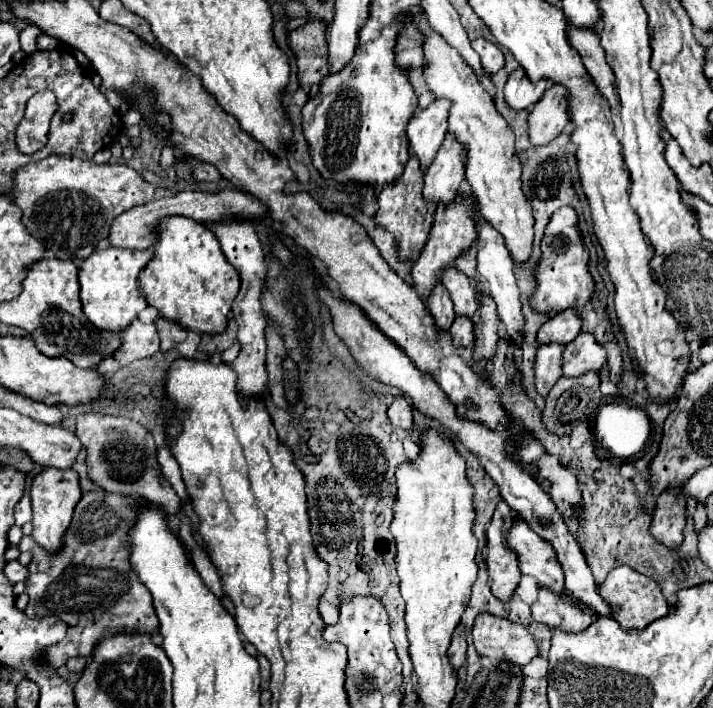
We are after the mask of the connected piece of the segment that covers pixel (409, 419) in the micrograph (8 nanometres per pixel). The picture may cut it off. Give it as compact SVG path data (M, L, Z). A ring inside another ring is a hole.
M396 397L394 403L388 407L388 419L392 421L392 425L410 431L414 427L414 417L412 417L412 405L404 399L404 397Z

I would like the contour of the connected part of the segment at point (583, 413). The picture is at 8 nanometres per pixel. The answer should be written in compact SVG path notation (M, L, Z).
M584 373L572 379L560 379L546 397L542 423L554 435L568 435L574 423L590 421L588 411L600 405L598 373Z

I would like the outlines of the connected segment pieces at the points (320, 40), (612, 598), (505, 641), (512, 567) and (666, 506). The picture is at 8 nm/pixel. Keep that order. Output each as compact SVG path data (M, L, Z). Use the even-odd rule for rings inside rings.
M308 21L302 27L290 31L288 47L296 55L298 81L304 91L312 85L318 85L330 73L324 23Z
M620 565L616 567L608 579L602 583L602 587L598 589L600 597L612 607L612 617L620 623L620 627L624 629L644 629L648 627L652 621L668 615L668 603L660 593L660 587L654 579L640 575L638 571Z
M492 613L476 615L472 641L476 651L494 665L510 661L518 667L526 667L538 655L534 637L522 625Z
M504 499L498 501L496 511L492 515L490 527L486 531L488 537L488 553L486 553L486 565L488 565L488 577L492 593L498 599L510 599L516 585L520 583L520 563L516 551L508 545L508 531L514 523L514 513L504 503Z
M668 489L658 497L650 525L652 537L668 549L676 549L682 543L682 529L686 525L686 503L676 499L678 491L680 489Z

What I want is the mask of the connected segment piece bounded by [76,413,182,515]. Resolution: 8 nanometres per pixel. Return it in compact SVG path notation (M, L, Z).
M102 413L78 415L76 435L88 451L88 473L94 483L110 493L140 495L152 503L160 503L168 513L176 515L182 507L178 495L164 479L156 461L156 445L152 435L128 417L112 417Z

